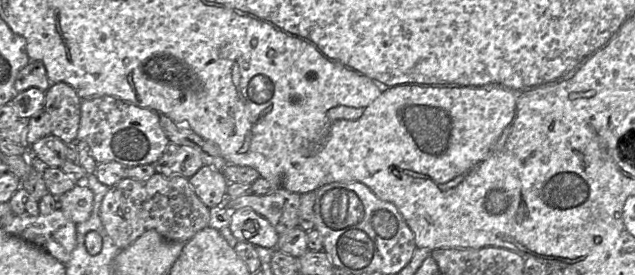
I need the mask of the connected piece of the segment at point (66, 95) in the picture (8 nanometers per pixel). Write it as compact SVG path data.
M63 82L51 83L45 92L44 111L50 117L51 134L64 143L77 139L81 101L75 90Z

